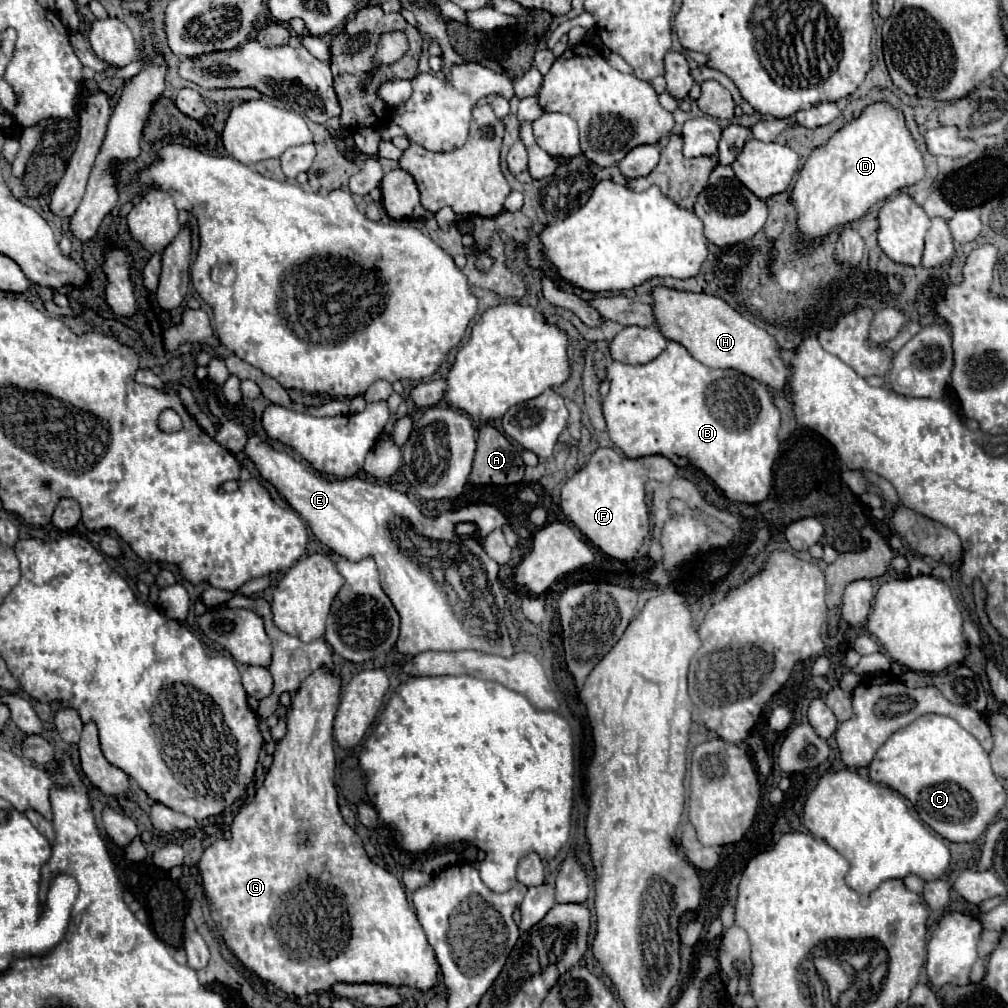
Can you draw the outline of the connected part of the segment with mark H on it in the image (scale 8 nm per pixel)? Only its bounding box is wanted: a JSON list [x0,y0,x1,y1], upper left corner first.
[652,286,790,390]

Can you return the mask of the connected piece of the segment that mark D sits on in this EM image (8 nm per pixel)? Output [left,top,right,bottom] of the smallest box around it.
[792,100,926,238]

